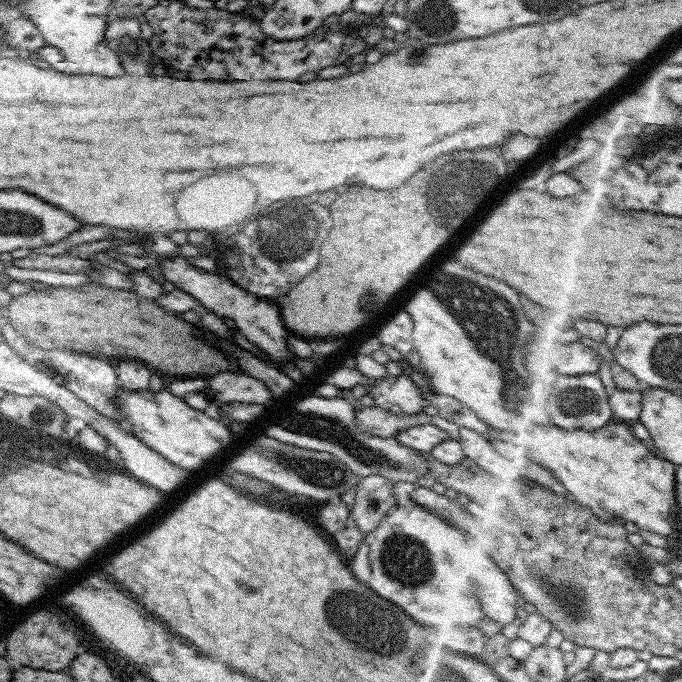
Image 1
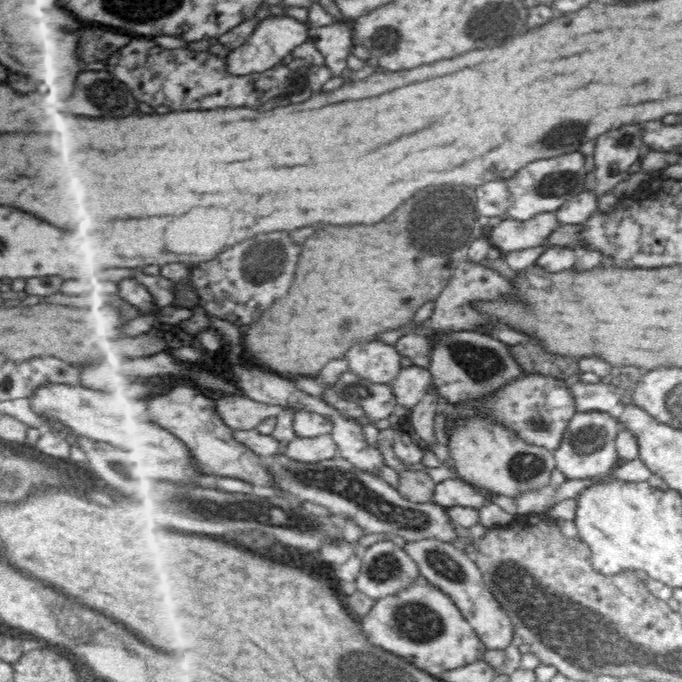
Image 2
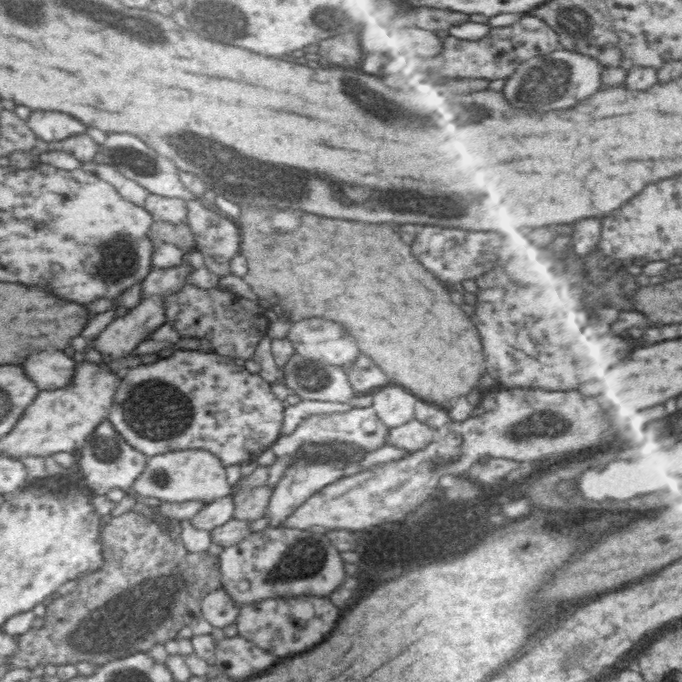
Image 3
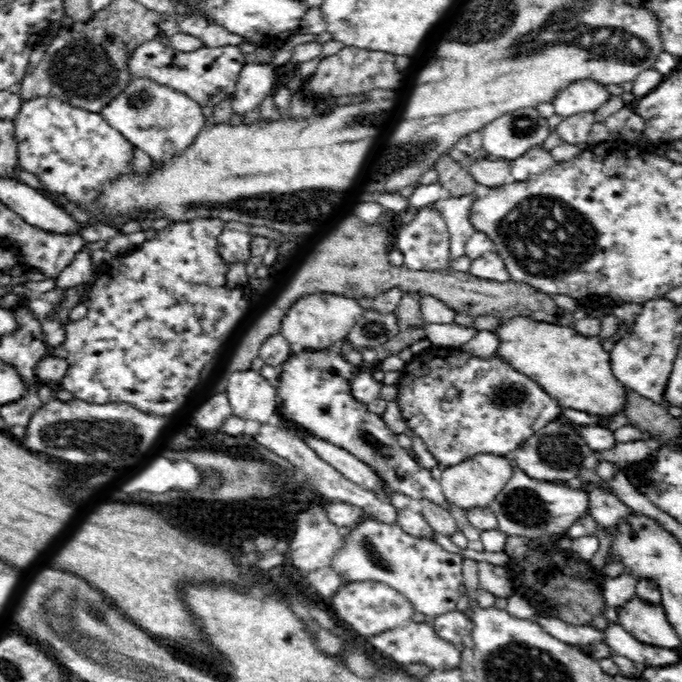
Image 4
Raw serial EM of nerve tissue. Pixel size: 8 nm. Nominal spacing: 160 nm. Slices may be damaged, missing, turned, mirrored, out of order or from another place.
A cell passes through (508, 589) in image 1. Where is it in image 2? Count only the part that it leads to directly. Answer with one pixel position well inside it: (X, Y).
(450, 568)

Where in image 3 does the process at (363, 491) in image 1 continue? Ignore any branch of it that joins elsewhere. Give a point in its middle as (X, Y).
(275, 563)

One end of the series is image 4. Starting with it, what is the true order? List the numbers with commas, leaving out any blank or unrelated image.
4, 3, 2, 1

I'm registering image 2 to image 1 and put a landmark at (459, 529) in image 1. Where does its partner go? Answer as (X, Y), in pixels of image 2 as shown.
(465, 582)

